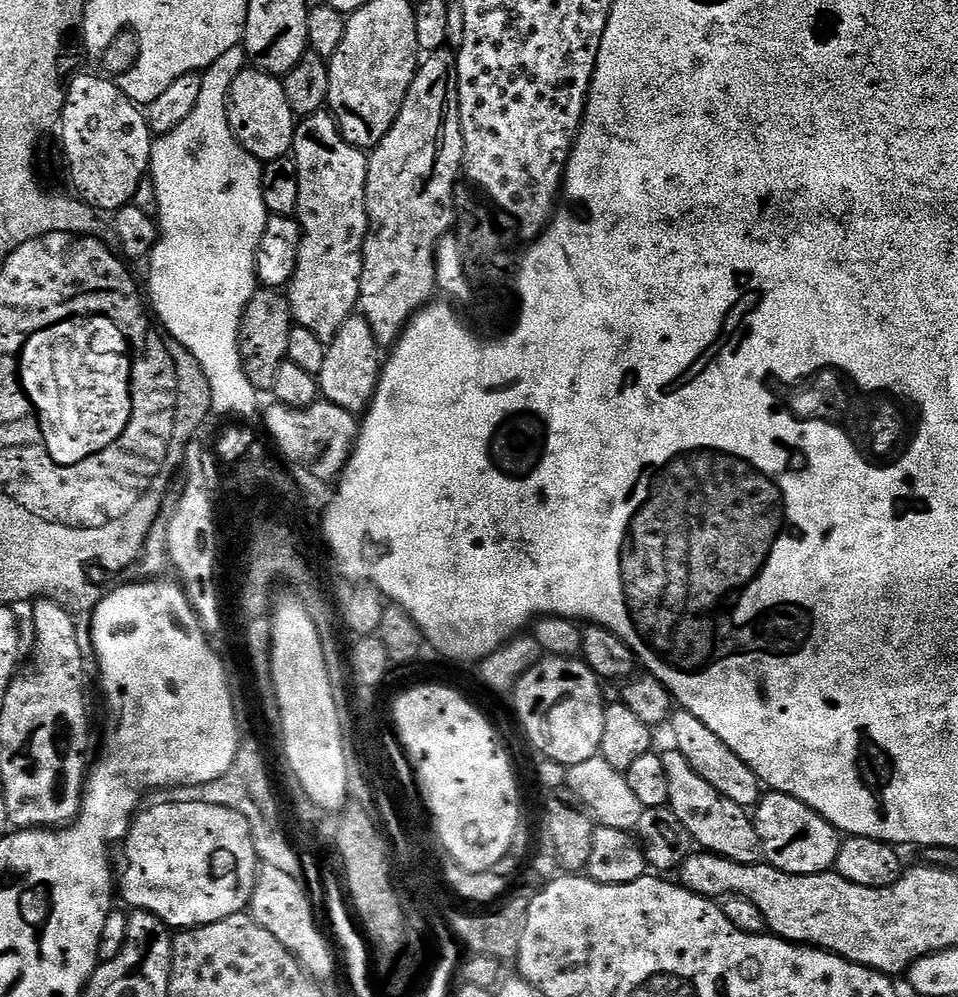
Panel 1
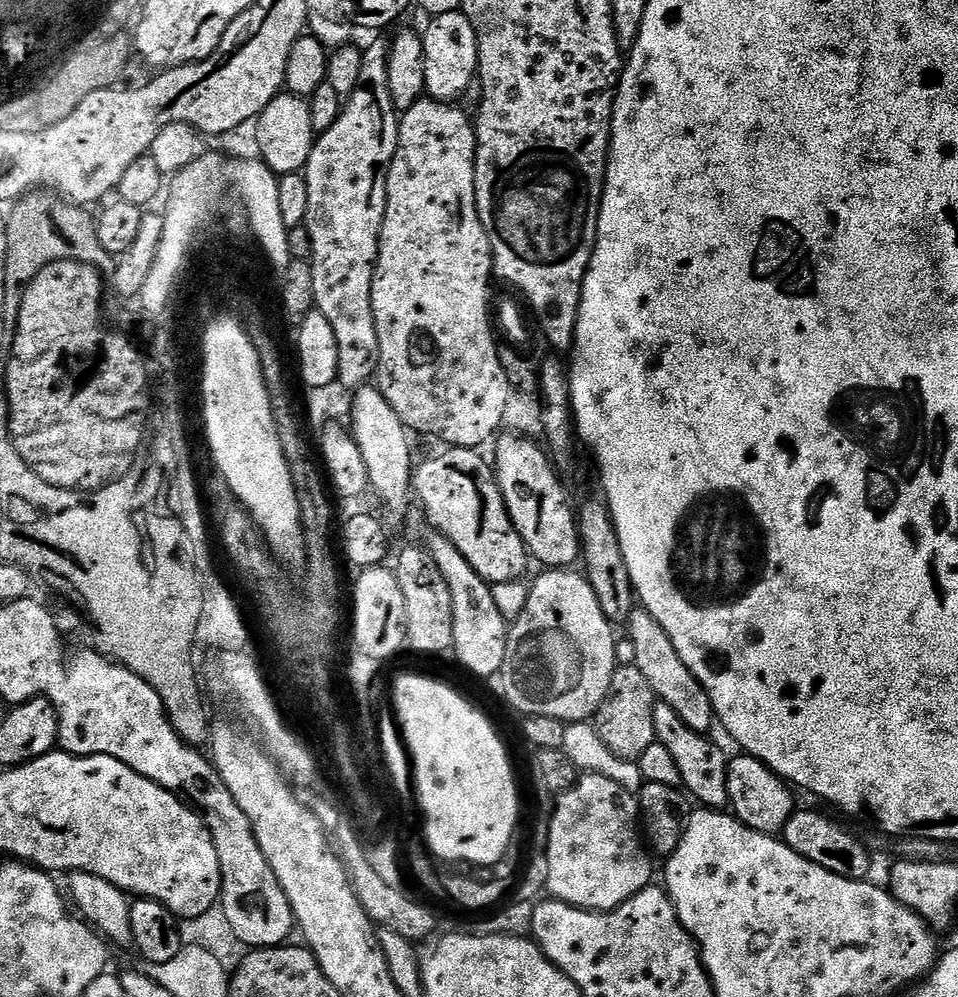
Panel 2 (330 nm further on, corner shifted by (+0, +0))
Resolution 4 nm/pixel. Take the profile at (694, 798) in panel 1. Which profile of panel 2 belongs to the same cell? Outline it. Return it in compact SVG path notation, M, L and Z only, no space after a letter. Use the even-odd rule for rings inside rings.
M657 702L654 706L654 734L656 743L666 746L666 754L674 758L674 766L678 766L678 774L683 791L697 801L697 805L713 810L724 810L729 807L730 801L727 792L727 772L729 757L716 744L708 741L709 737L703 732L690 730L670 706Z

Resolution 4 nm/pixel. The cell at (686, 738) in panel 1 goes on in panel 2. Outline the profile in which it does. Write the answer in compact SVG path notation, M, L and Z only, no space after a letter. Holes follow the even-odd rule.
M642 606L633 607L631 614L628 615L626 631L632 639L631 663L646 678L657 701L670 706L670 710L674 710L674 714L678 714L678 718L682 718L682 722L690 726L690 730L711 733L714 713L710 698L698 682L698 678L694 678L694 674L686 666L686 662L678 658L678 650L674 650L674 644L658 626L654 617Z

